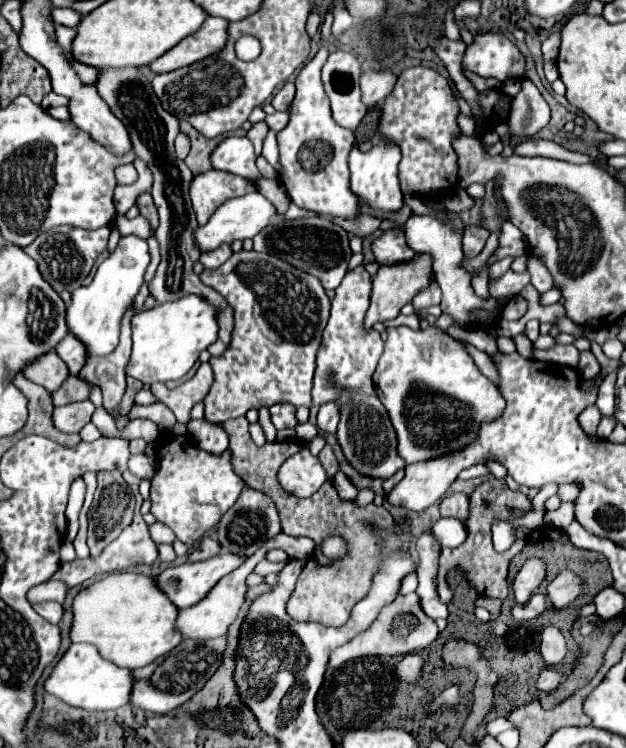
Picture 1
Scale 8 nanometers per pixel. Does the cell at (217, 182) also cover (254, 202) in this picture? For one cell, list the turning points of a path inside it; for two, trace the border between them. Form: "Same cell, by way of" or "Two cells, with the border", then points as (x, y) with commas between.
Two cells, with the border (199, 225), (205, 226), (212, 217), (212, 214), (215, 214), (216, 210), (225, 201), (230, 200), (230, 198), (240, 198), (240, 196), (255, 190)

